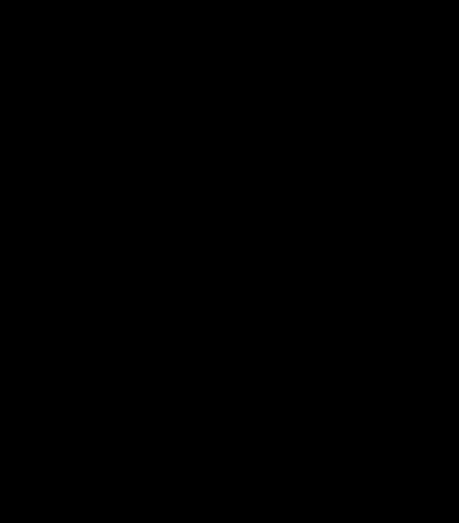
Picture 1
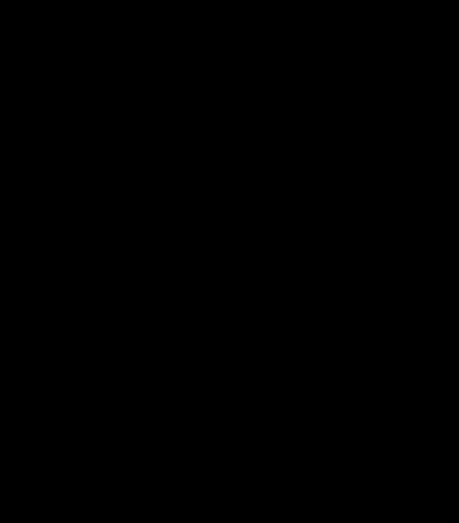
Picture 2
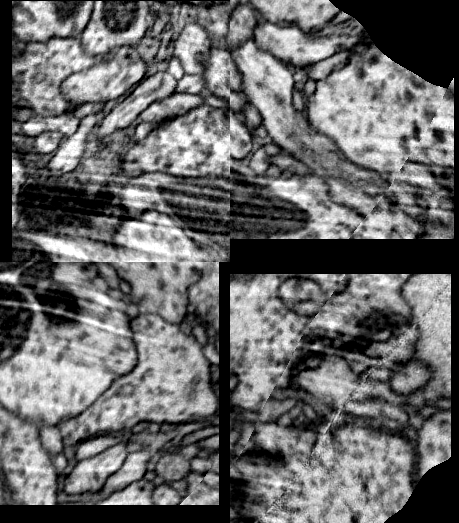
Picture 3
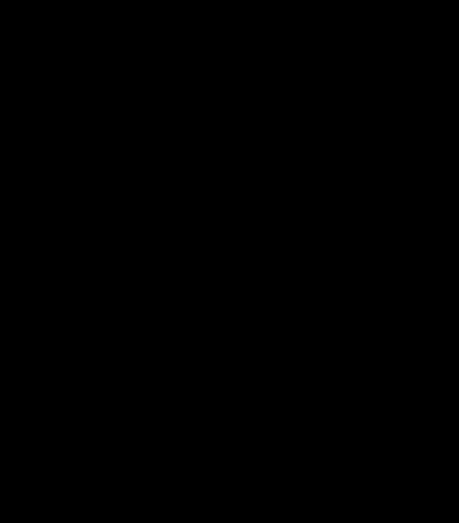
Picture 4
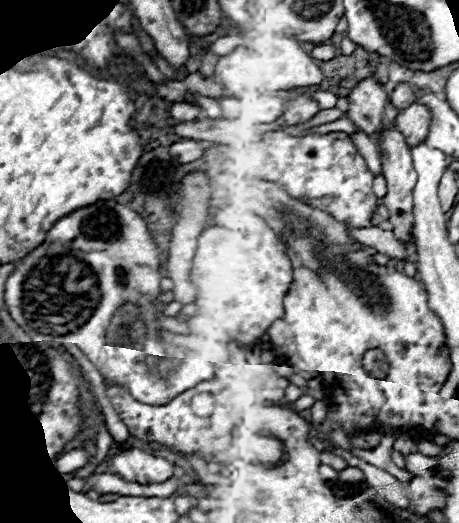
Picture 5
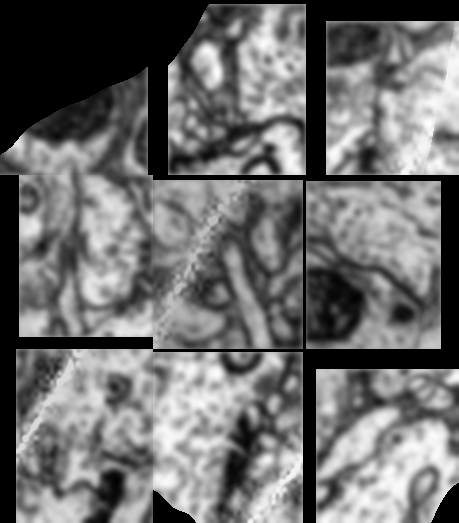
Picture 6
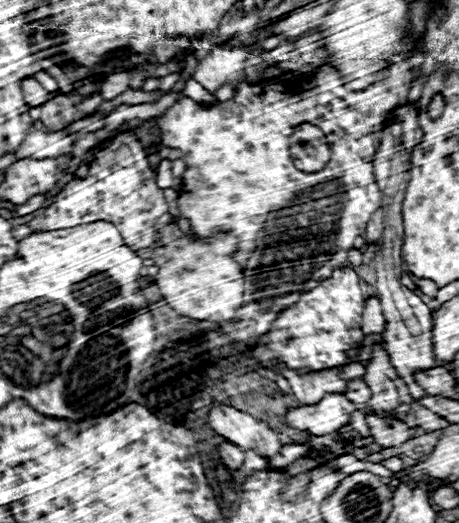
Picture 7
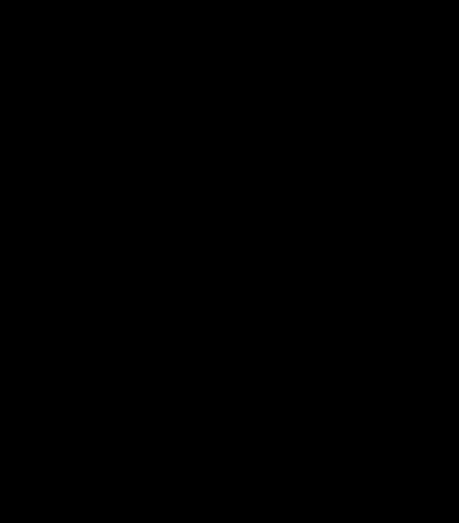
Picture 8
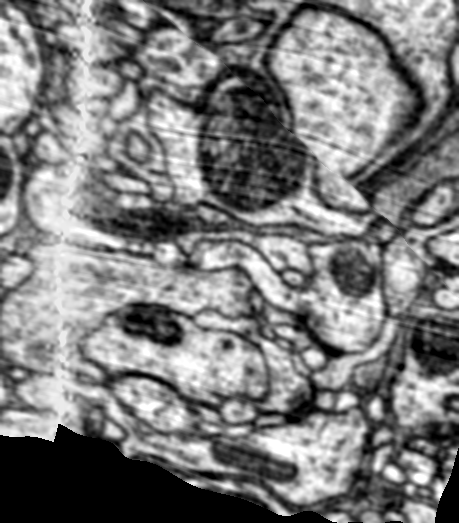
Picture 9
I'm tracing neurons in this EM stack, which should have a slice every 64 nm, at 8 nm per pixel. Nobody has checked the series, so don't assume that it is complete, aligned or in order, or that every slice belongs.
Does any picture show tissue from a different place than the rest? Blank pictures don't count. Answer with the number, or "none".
9

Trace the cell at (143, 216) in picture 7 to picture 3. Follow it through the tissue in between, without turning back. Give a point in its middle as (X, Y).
(171, 375)

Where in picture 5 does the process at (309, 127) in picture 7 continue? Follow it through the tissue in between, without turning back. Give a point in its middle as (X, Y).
(374, 363)

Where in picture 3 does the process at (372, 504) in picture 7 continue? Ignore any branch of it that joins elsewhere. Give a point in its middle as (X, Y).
(119, 13)

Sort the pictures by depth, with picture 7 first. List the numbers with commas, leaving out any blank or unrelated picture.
7, 3, 5, 6

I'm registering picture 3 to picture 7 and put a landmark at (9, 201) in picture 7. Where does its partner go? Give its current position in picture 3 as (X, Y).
(73, 470)

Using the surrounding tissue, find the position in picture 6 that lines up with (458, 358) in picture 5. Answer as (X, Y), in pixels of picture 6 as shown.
(149, 461)

